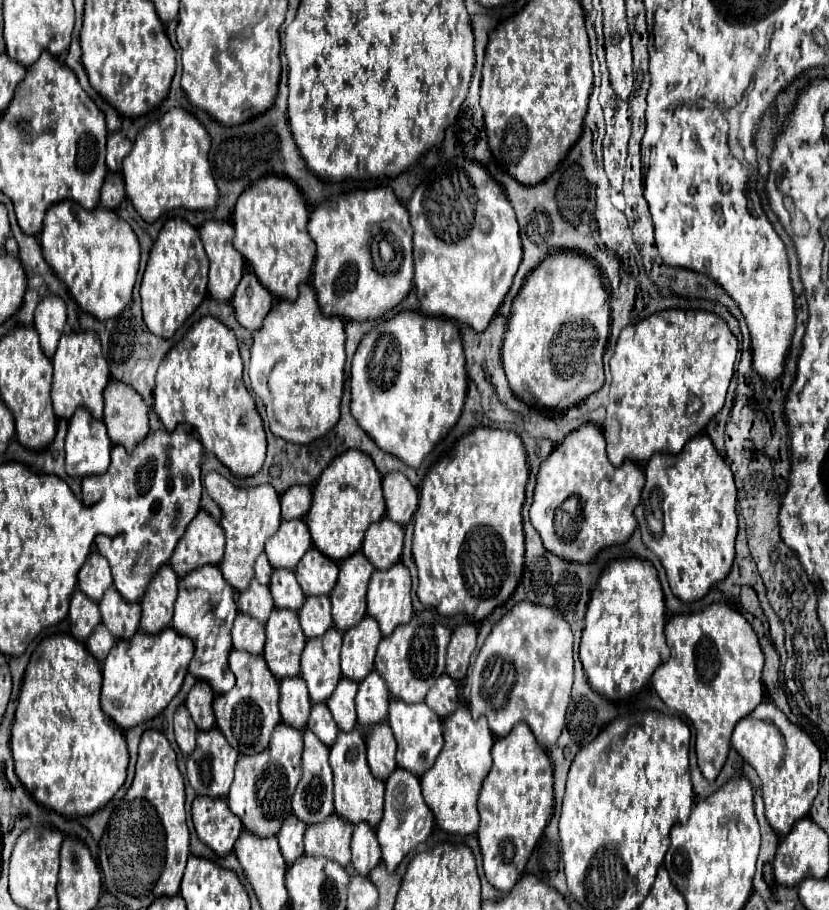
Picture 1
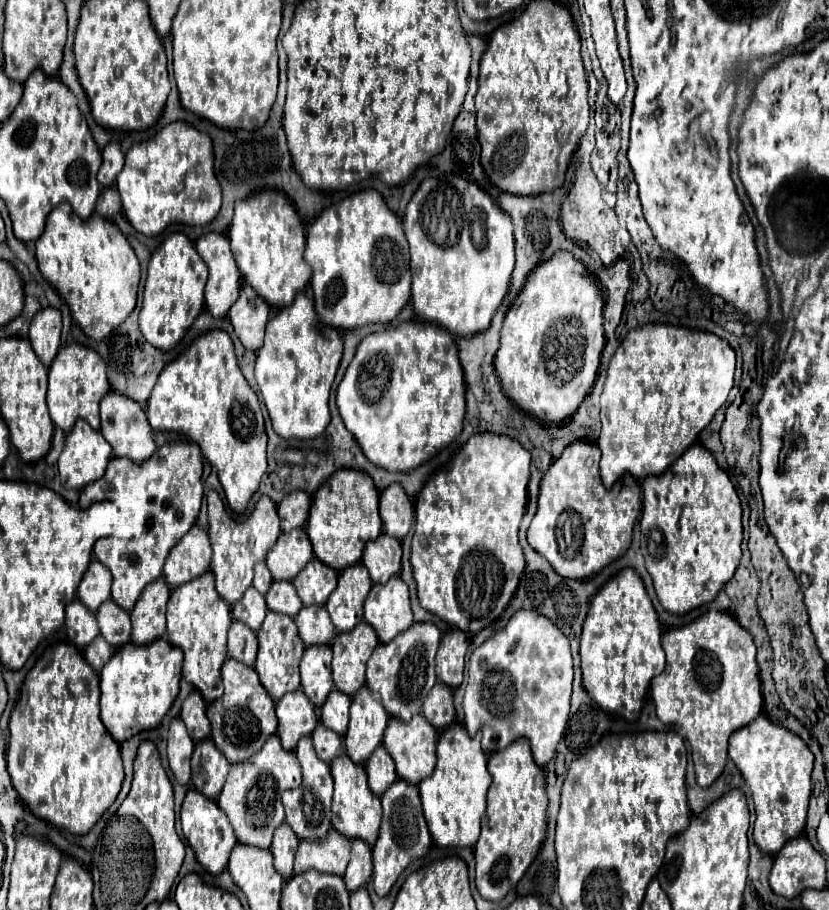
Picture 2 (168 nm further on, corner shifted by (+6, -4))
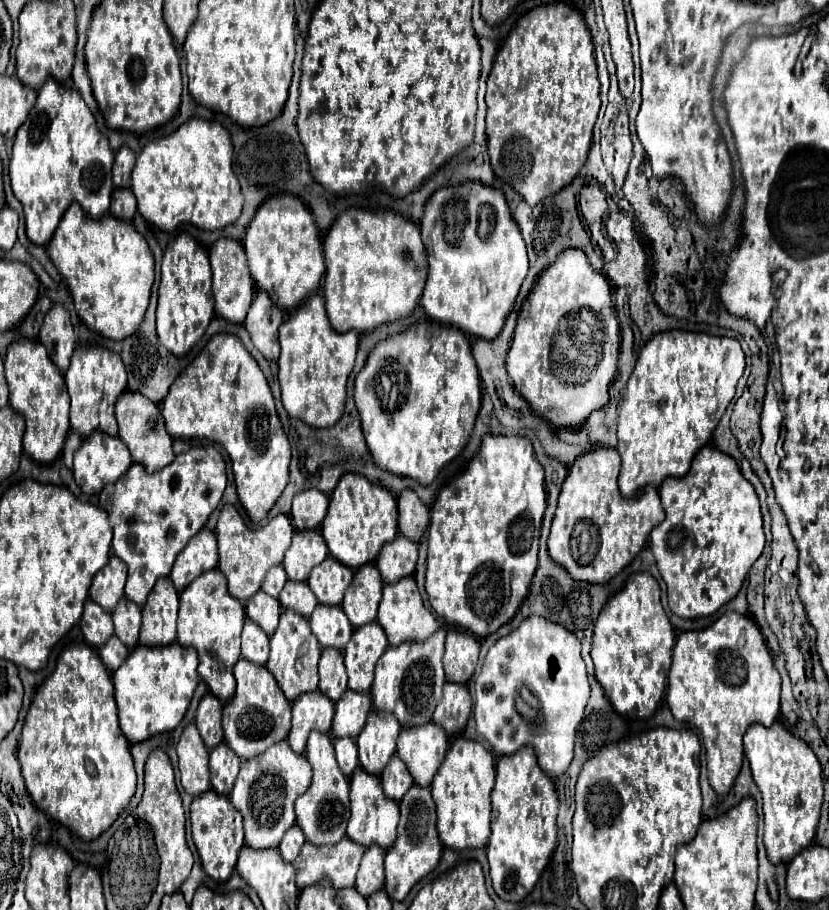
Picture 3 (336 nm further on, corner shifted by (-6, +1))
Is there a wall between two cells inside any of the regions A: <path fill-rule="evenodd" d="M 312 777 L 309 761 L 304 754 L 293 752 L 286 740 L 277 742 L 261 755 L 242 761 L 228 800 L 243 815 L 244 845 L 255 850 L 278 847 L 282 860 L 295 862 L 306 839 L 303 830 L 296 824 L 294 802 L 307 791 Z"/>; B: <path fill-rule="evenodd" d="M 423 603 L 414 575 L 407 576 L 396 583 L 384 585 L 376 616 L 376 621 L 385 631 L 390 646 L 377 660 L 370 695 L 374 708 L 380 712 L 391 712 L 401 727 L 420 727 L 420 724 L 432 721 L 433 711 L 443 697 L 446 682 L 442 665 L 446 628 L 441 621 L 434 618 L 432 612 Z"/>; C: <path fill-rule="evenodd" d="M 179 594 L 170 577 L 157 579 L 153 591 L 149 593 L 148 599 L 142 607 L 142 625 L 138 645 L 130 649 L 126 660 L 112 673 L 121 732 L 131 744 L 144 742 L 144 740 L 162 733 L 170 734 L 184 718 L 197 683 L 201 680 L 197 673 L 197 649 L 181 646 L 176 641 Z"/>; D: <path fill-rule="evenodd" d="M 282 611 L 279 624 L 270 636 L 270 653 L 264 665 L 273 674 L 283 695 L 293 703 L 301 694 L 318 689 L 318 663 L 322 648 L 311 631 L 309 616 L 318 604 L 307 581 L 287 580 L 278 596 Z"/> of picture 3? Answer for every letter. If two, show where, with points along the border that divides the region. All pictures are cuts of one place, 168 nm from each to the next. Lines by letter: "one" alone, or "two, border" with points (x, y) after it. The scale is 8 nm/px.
A: two, border (295, 822), (282, 835), (278, 847)
B: two, border (441, 624), (423, 639), (404, 639), (390, 646)
C: two, border (176, 641), (155, 646), (138, 644)
D: two, border (282, 609), (292, 609), (307, 618)

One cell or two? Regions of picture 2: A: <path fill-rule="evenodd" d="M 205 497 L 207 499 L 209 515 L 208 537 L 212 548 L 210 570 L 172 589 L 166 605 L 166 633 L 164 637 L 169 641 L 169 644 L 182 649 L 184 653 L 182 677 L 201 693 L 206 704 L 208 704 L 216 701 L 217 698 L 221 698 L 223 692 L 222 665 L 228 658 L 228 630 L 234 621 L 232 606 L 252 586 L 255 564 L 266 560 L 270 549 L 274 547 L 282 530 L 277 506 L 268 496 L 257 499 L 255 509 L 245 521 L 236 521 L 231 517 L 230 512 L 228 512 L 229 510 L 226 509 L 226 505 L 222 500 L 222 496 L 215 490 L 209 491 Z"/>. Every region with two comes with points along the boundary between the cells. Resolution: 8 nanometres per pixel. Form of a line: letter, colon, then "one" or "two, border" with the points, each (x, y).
A: two, border (210, 570), (214, 576), (215, 591), (231, 606)

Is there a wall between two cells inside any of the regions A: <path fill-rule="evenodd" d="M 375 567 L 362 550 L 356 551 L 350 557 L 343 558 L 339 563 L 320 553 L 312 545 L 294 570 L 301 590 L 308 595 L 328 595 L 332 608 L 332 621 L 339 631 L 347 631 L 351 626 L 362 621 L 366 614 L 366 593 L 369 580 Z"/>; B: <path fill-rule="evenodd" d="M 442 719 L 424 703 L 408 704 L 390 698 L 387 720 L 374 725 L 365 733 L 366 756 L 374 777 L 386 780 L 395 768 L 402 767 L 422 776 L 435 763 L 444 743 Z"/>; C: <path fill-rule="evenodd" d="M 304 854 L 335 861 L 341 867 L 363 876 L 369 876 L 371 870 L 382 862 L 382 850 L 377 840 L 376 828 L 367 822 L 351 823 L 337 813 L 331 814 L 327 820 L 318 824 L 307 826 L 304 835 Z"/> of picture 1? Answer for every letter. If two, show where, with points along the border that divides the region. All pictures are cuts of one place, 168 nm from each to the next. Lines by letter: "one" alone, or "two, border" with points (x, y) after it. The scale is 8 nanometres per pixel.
A: two, border (339, 563), (337, 578), (329, 595)
B: two, border (387, 719), (396, 743), (395, 761), (398, 765)
C: two, border (354, 824), (349, 841), (351, 868)

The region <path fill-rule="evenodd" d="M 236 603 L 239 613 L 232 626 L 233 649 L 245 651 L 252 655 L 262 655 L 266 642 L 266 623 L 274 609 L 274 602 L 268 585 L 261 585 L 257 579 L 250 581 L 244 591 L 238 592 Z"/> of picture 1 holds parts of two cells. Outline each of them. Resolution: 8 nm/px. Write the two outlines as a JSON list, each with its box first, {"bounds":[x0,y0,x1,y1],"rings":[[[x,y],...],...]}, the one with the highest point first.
[{"bounds":[236,578,274,624],"rings":[[[255,578],[250,581],[247,589],[237,593],[236,603],[239,612],[264,624],[274,609],[269,586],[259,584]]]},{"bounds":[232,612,266,655],"rings":[[[239,612],[232,626],[233,649],[262,655],[266,642],[266,624]]]}]

